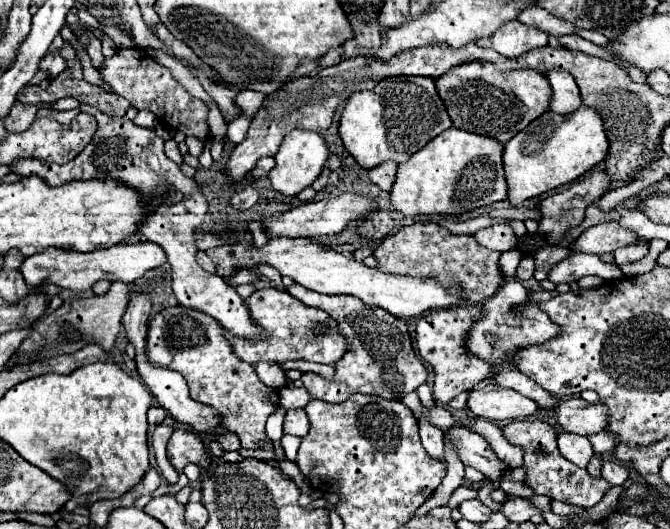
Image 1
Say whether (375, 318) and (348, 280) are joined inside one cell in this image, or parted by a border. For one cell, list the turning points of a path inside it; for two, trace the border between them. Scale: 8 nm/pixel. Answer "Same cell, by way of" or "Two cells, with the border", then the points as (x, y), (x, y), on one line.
Two cells, with the border (295, 283), (301, 284), (320, 294), (353, 296), (359, 298), (365, 305), (379, 306), (390, 314), (406, 320)

